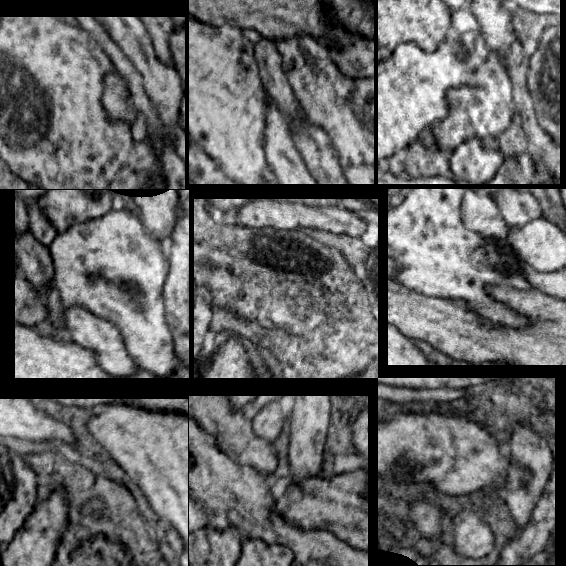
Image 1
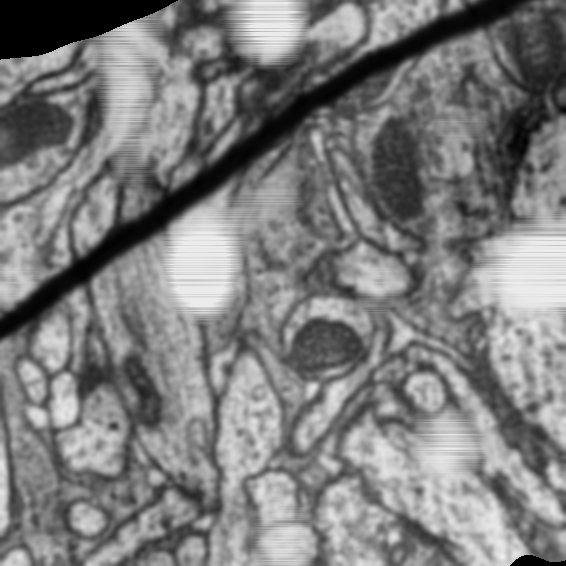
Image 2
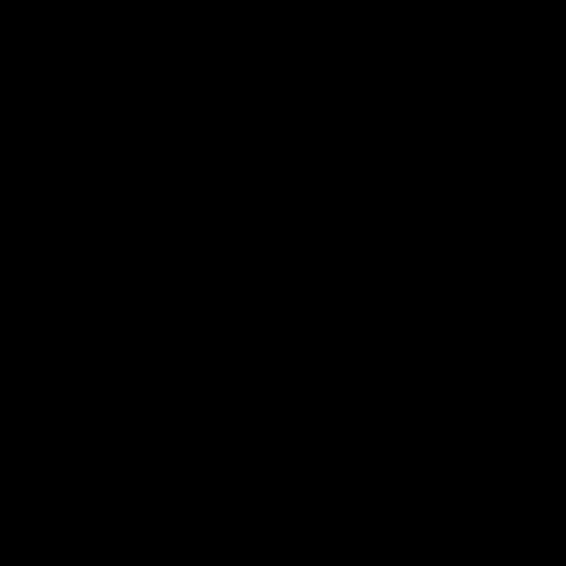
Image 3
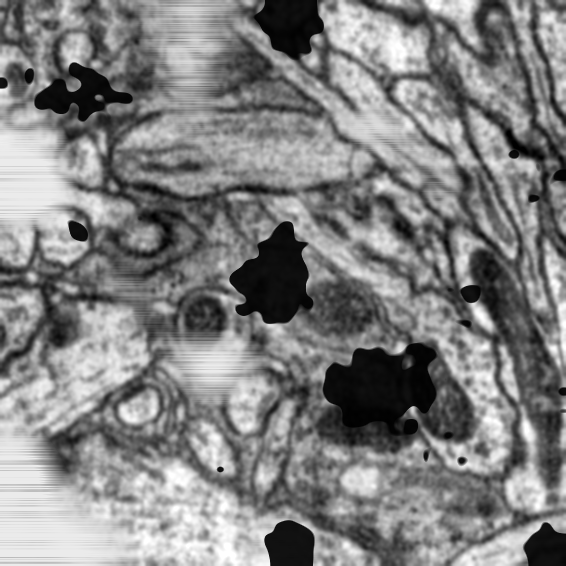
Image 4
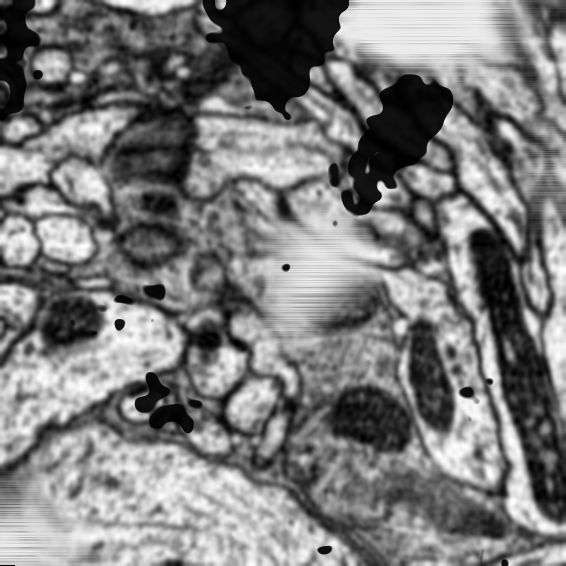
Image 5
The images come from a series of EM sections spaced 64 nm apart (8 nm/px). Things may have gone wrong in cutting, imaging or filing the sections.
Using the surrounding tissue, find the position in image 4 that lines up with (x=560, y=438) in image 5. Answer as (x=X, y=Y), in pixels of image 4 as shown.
(x=565, y=430)

